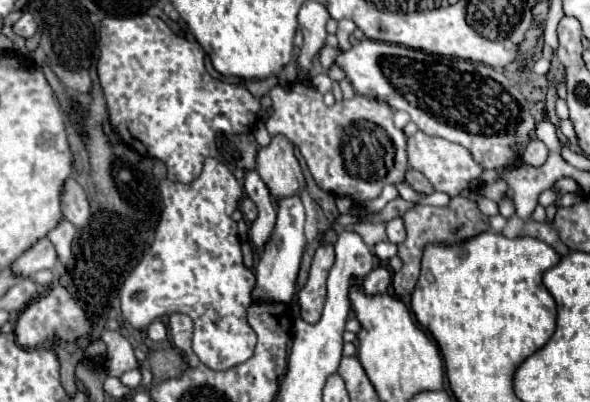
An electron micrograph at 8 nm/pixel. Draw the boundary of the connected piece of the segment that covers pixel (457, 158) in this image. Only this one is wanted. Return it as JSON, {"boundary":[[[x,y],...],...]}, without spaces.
{"boundary":[[[421,130],[407,138],[407,154],[409,154],[409,166],[425,174],[437,192],[445,192],[449,196],[457,196],[463,190],[473,188],[475,180],[483,174],[483,168],[477,166],[477,162],[473,162],[469,150],[445,138],[433,138]]]}

